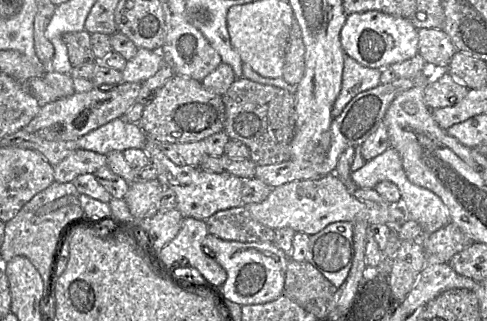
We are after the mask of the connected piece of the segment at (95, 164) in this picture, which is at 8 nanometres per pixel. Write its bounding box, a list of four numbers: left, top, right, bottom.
[53,149,106,183]

